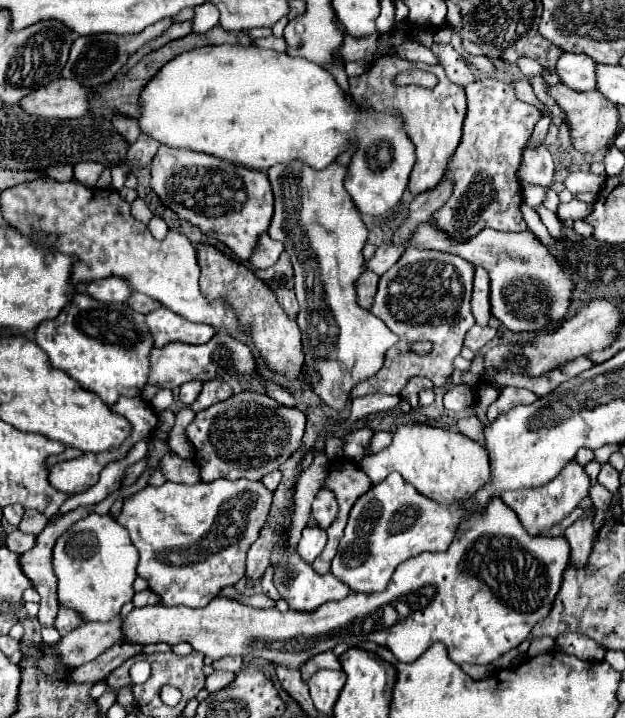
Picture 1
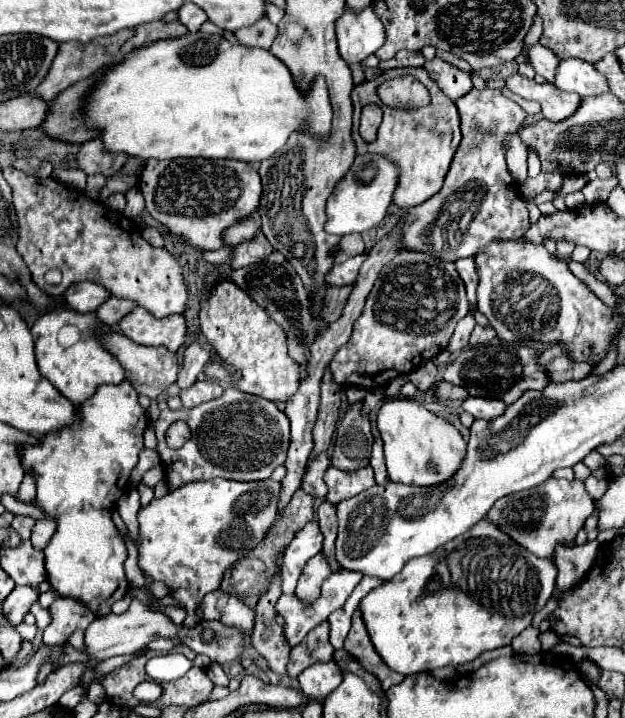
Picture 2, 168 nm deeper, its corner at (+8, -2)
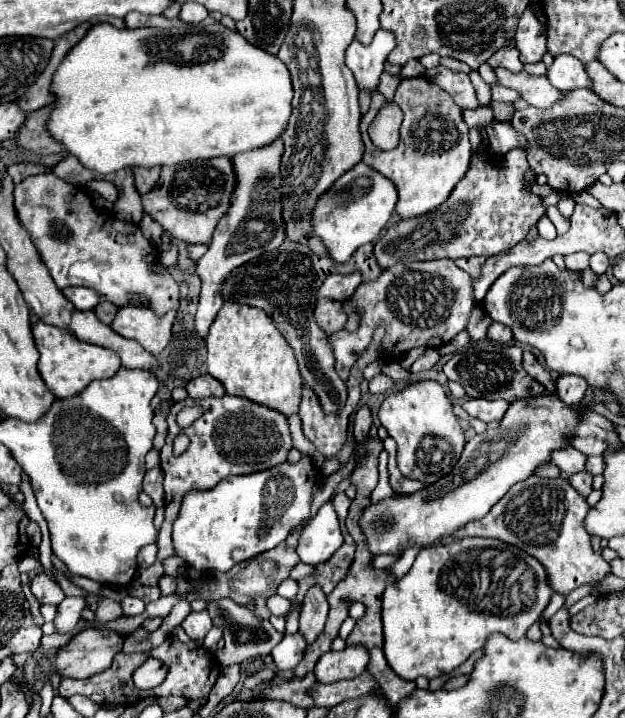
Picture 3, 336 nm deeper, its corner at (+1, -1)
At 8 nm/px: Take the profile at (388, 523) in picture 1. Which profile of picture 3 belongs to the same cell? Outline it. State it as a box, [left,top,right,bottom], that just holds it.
[358,394,590,558]

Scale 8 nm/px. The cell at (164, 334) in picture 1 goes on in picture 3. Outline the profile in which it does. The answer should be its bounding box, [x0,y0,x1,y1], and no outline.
[112,304,176,354]

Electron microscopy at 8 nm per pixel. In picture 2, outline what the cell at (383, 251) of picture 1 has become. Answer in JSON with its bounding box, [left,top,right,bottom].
[325,253,367,287]

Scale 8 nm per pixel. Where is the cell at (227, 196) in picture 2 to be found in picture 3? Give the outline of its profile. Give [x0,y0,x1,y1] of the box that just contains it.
[142,158,236,244]

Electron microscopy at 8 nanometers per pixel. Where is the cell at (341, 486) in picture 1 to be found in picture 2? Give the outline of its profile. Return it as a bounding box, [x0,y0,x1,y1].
[295,553,331,603]

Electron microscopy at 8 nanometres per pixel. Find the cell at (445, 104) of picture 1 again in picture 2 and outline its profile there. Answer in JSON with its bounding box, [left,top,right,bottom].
[351,67,461,209]

